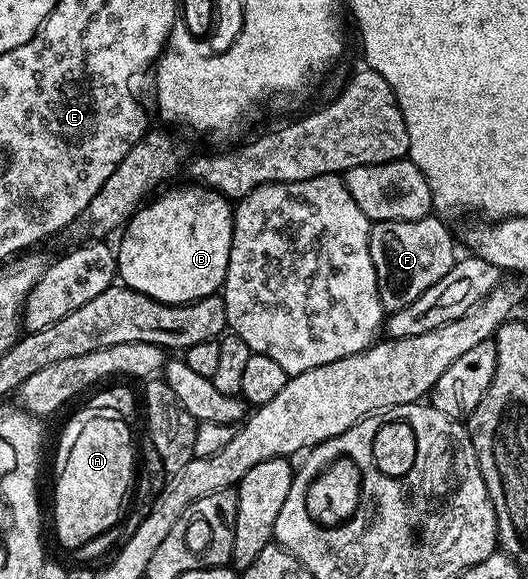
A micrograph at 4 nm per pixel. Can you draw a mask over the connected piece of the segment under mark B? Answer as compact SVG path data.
M199 183L187 184L180 185L169 193L161 192L152 199L157 201L149 200L141 205L127 225L123 226L119 234L120 245L118 244L116 249L116 271L119 280L129 289L142 295L150 295L150 299L158 299L167 305L185 305L219 294L223 290L230 263L233 202L221 195L217 189L208 189Z

